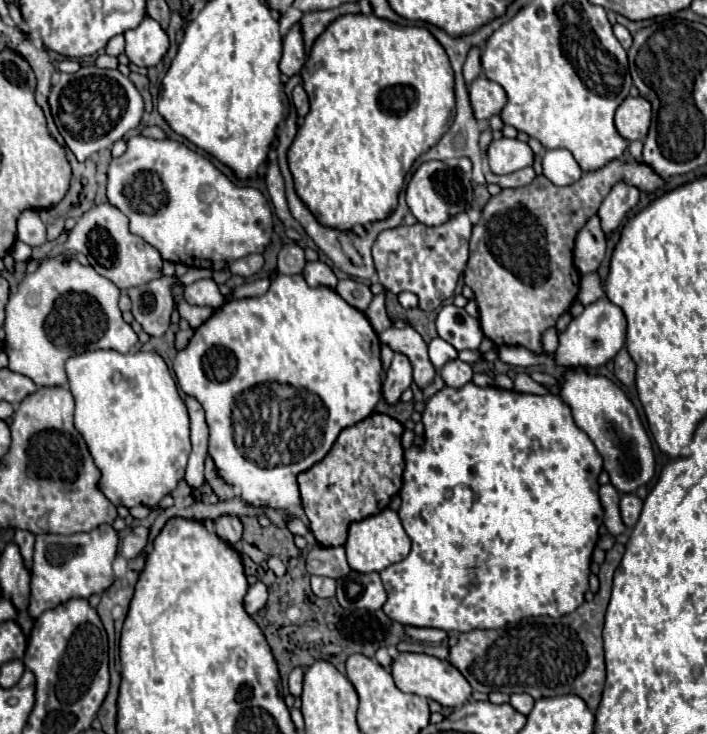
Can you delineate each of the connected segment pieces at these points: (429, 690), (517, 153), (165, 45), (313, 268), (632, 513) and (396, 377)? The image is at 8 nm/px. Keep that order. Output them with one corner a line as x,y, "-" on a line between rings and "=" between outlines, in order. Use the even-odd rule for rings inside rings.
399,653
399,657
393,661
391,667
395,685
403,691
403,693
415,693
421,697
429,697
437,703
441,703
443,707
455,707
455,705
463,705
473,689
467,683
467,679
447,661
441,661
437,657
429,657
429,655
421,655
421,653
=
499,139
499,141
491,141
489,151
487,151
487,159
489,159
489,167
493,173
497,175
507,175
513,171
519,171
523,167
531,167
535,153
531,151
531,147
519,139
=
145,15
139,27
125,31
125,55
139,67
157,65
169,49
169,37
161,25
=
321,261
307,263
303,277
305,277
309,287
331,287
331,289
335,289
335,285
337,285
337,277
335,277
333,269
=
629,493
629,495
623,495
623,497
621,497
621,505
619,505
619,507
621,507
621,519
623,519
625,527
627,527
627,529
633,529
635,523
637,523
637,519
639,519
643,501
641,501
637,495
=
395,353
393,363
389,371
385,373
385,383
383,383
383,395
387,403
397,403
399,395
413,383
413,369
411,363
405,355

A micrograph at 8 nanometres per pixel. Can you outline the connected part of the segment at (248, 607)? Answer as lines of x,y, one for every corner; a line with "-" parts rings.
257,581
255,585
249,587
249,591
245,595
245,611
249,615
255,615
257,611
261,611
265,607
265,603
267,603
267,587
261,581

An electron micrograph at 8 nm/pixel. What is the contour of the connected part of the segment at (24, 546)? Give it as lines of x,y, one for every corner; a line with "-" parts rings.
15,531
15,545
19,547
19,553
23,557
23,563
27,567
27,571
31,569
31,559
33,559
33,543
35,543
35,535
29,531

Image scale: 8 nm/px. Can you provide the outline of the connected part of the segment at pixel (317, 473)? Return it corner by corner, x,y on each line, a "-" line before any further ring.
371,413
357,425
343,429
331,451
315,467
299,475
303,509
321,545
343,545
353,521
377,515
401,489
401,473
405,469
401,435
403,425
397,419
385,413

